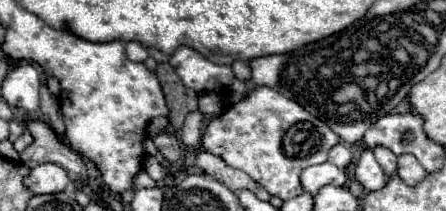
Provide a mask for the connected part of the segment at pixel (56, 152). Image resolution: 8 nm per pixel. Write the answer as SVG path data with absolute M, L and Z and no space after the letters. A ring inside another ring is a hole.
M28 120L28 132L34 136L34 144L30 144L20 154L20 162L24 166L36 168L36 164L54 162L62 166L72 180L86 182L86 164L82 156L76 154L70 146L66 146L46 122Z

